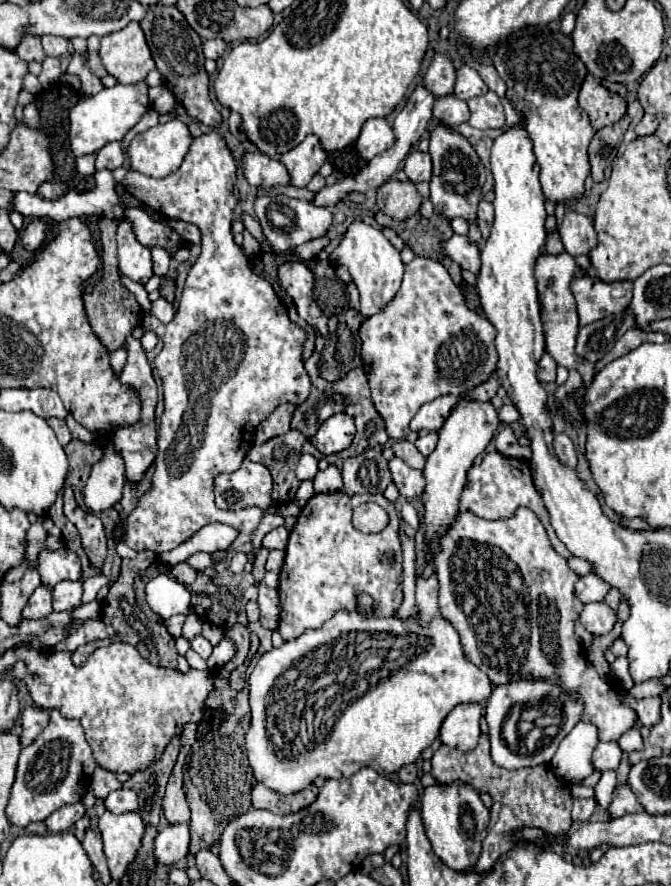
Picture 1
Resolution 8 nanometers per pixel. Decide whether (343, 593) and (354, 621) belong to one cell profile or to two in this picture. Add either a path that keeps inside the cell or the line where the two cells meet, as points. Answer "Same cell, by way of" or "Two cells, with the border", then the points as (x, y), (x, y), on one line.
Two cells, with the border (315, 629), (322, 627), (338, 611), (357, 610), (361, 594), (372, 597), (373, 608), (371, 608), (370, 613), (373, 616), (377, 618), (394, 616)

